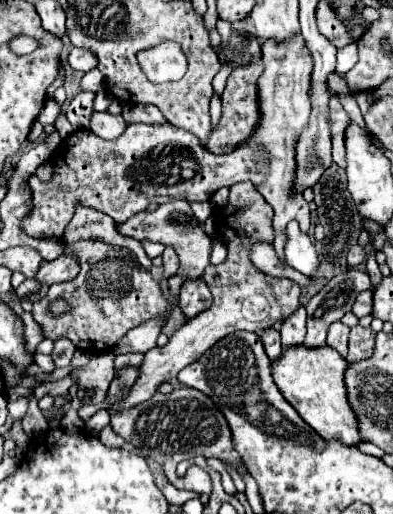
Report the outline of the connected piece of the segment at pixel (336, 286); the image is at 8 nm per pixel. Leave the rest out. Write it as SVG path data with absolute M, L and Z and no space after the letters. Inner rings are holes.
M351 268L343 274L333 276L305 306L307 336L303 344L309 348L325 344L329 324L339 320L345 312L349 312L355 302L355 296L369 288L371 288L371 282L367 272Z

